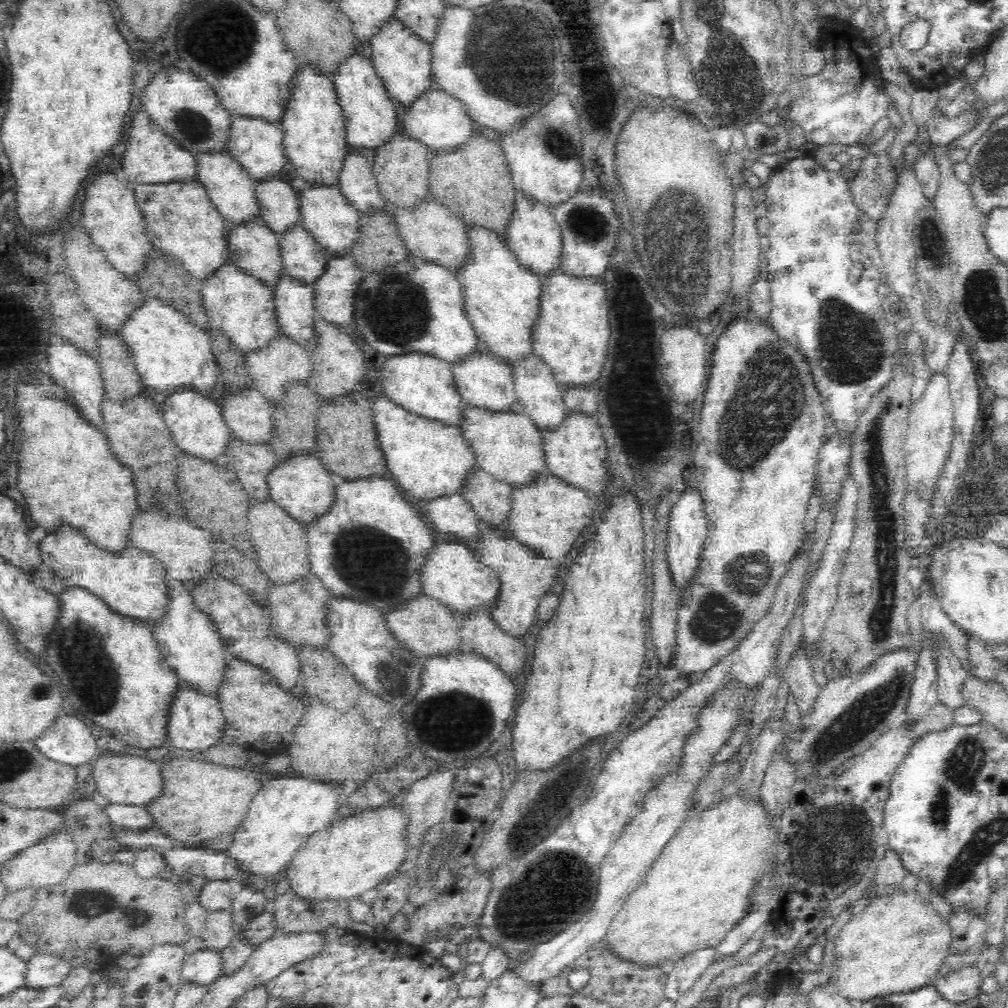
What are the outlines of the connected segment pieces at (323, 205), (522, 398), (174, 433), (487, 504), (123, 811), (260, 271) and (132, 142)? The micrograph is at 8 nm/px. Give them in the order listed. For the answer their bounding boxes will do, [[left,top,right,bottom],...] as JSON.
[[297,183,360,256],[509,352,567,433],[159,385,232,461],[459,464,511,526],[104,804,156,833],[226,216,283,286],[122,110,196,184]]

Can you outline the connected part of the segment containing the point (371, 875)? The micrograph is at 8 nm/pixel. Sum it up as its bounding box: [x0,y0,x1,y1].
[282,804,411,902]

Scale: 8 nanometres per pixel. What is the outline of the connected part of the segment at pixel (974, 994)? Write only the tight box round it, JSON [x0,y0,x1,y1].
[932,967,983,1004]

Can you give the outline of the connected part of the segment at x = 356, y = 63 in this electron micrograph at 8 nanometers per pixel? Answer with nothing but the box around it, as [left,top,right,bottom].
[332,51,398,154]

